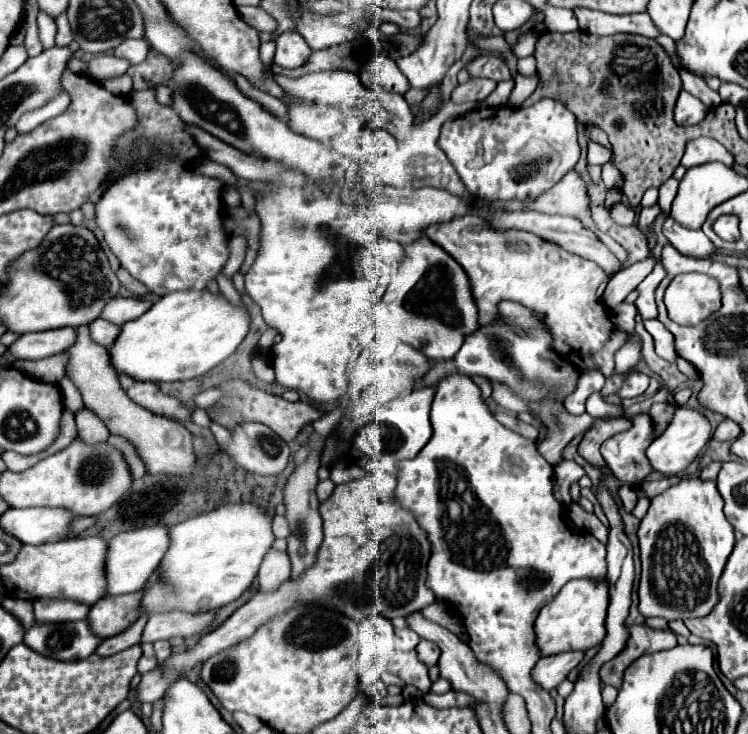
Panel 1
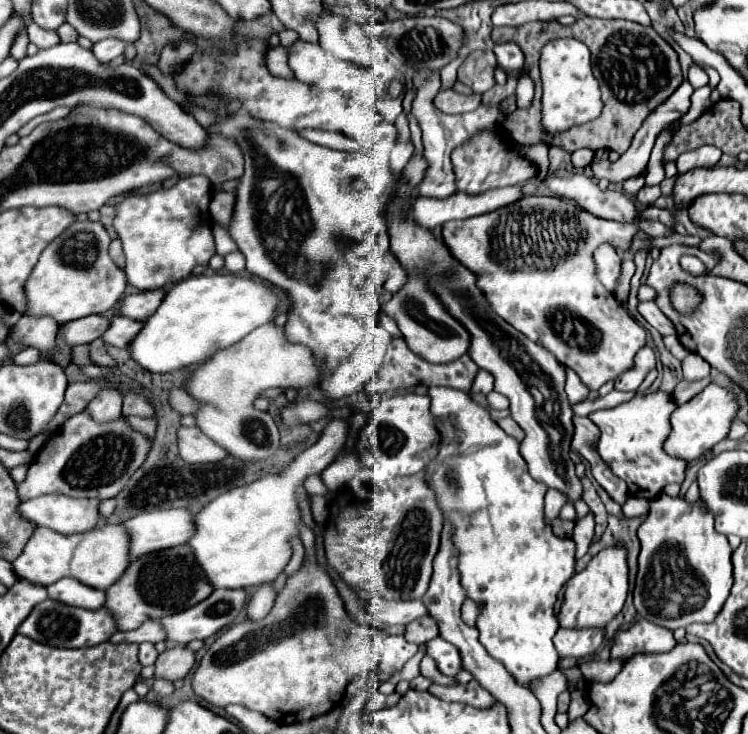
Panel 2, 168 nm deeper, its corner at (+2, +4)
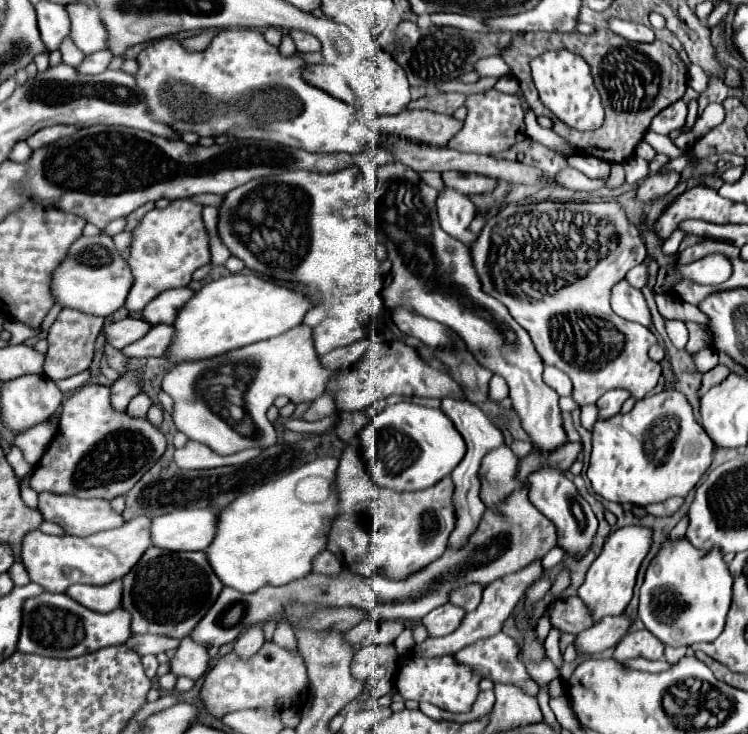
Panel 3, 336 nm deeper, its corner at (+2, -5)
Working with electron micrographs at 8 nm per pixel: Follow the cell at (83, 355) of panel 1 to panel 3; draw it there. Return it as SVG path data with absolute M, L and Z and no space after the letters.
M140 392L136 398L132 398L132 402L128 404L128 414L132 414L132 418L144 418L148 408L152 406L152 400L148 394Z

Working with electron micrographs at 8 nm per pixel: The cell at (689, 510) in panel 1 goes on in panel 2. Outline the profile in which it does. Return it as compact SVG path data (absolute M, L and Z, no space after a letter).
M660 493L656 499L650 501L648 517L638 527L638 539L642 549L638 557L634 607L638 615L642 615L644 619L672 631L678 627L688 627L690 623L714 621L718 609L724 605L732 587L732 563L730 563L732 547L726 535L714 529L714 515L704 507L706 505L702 499L690 503L686 501L686 497L680 495L670 497L666 493Z

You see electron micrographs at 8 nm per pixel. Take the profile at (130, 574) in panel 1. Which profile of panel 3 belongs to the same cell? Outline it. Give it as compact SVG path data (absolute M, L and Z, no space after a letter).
M174 510L152 520L152 542L170 550L206 550L216 536L218 512L214 510Z

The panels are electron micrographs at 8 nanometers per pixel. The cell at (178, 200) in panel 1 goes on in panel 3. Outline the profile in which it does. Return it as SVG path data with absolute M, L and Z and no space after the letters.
M188 198L174 200L164 210L150 210L132 234L134 240L128 264L134 274L134 286L124 304L130 314L140 314L144 306L164 290L188 286L192 280L192 272L204 264L210 264L210 248L206 226L202 222L202 206L194 204Z

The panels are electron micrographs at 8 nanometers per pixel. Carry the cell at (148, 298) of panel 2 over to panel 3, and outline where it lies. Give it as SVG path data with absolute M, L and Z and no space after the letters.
M172 288L164 294L156 296L144 310L142 318L148 318L152 324L172 324L180 312L180 308L194 296L194 292L186 288Z

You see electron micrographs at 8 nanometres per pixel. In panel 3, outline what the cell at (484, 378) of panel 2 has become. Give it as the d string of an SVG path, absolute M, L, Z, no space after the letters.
M494 374L492 380L490 380L490 398L492 398L494 402L500 402L500 400L504 400L506 396L508 396L508 384L506 384L506 380L500 378L498 374Z

